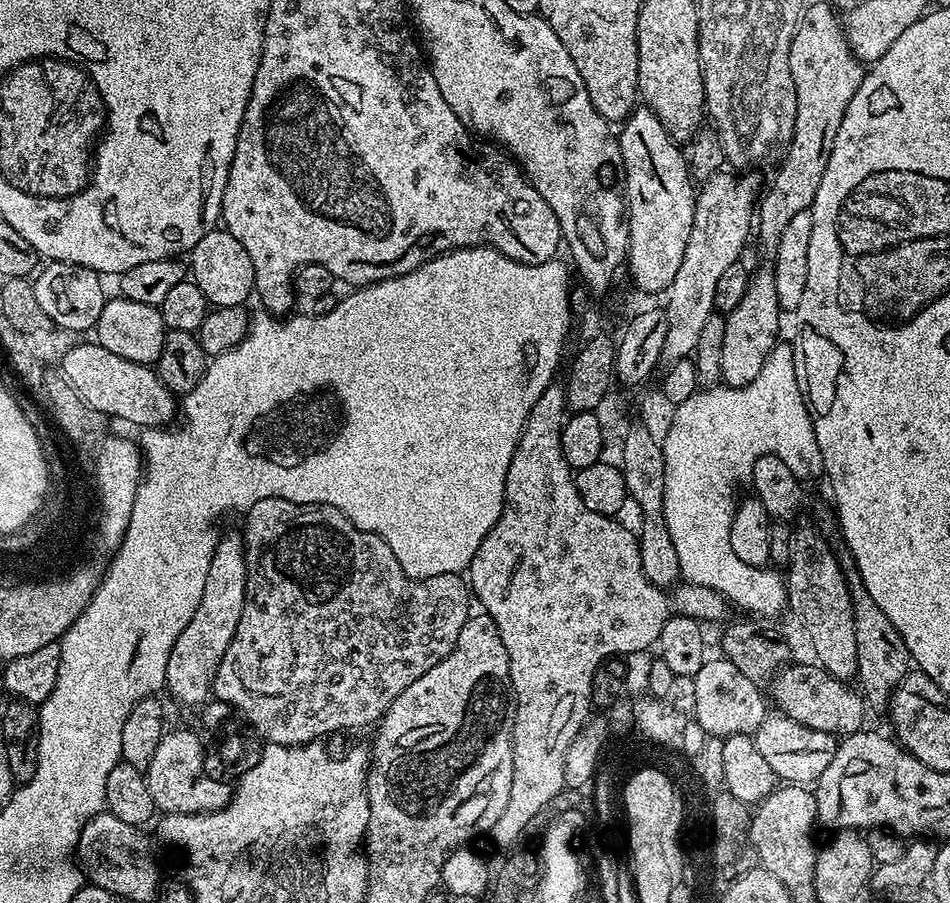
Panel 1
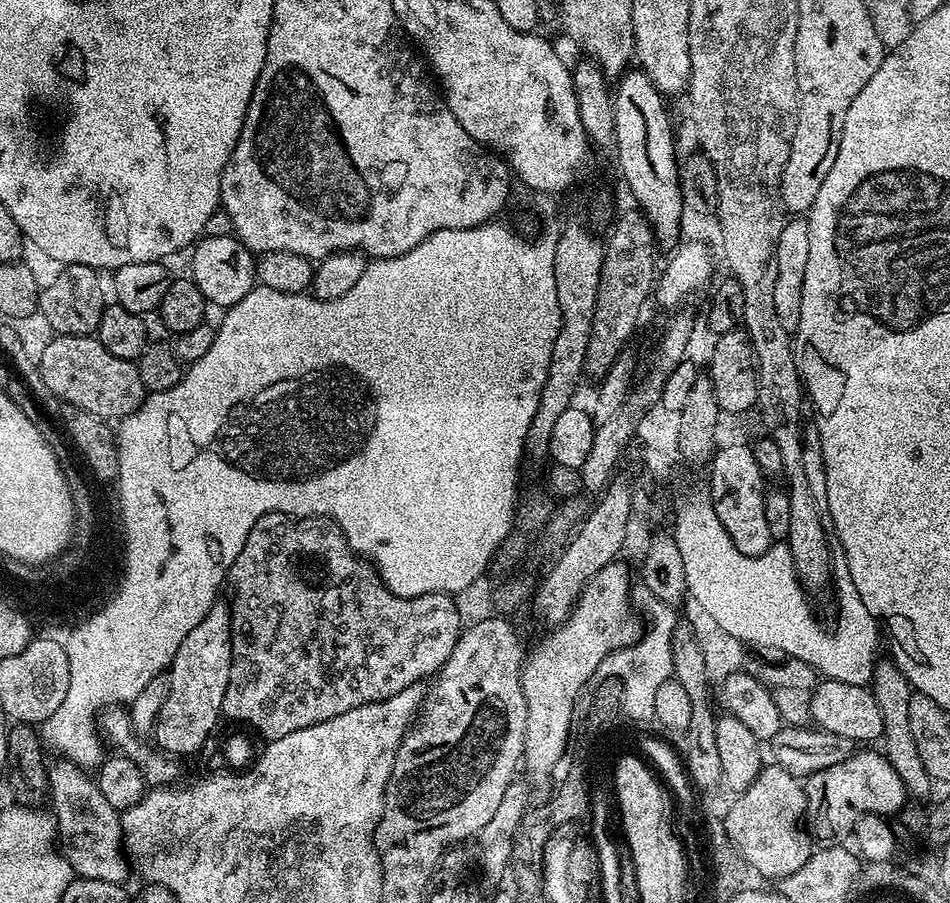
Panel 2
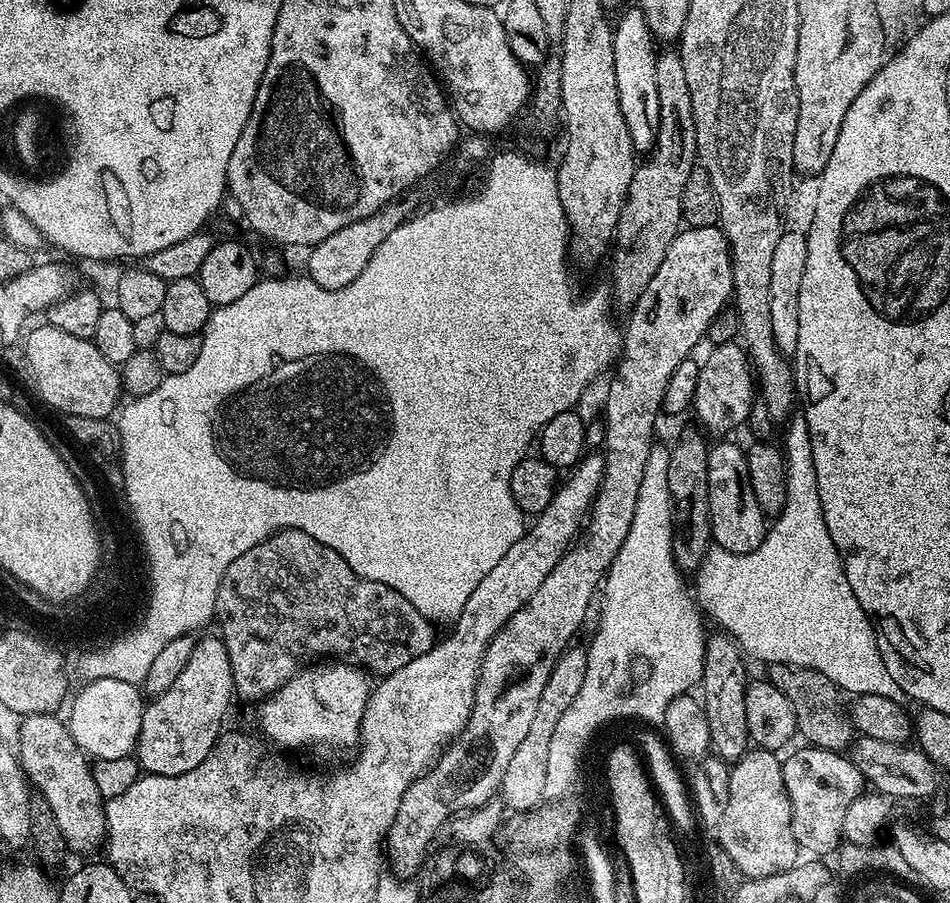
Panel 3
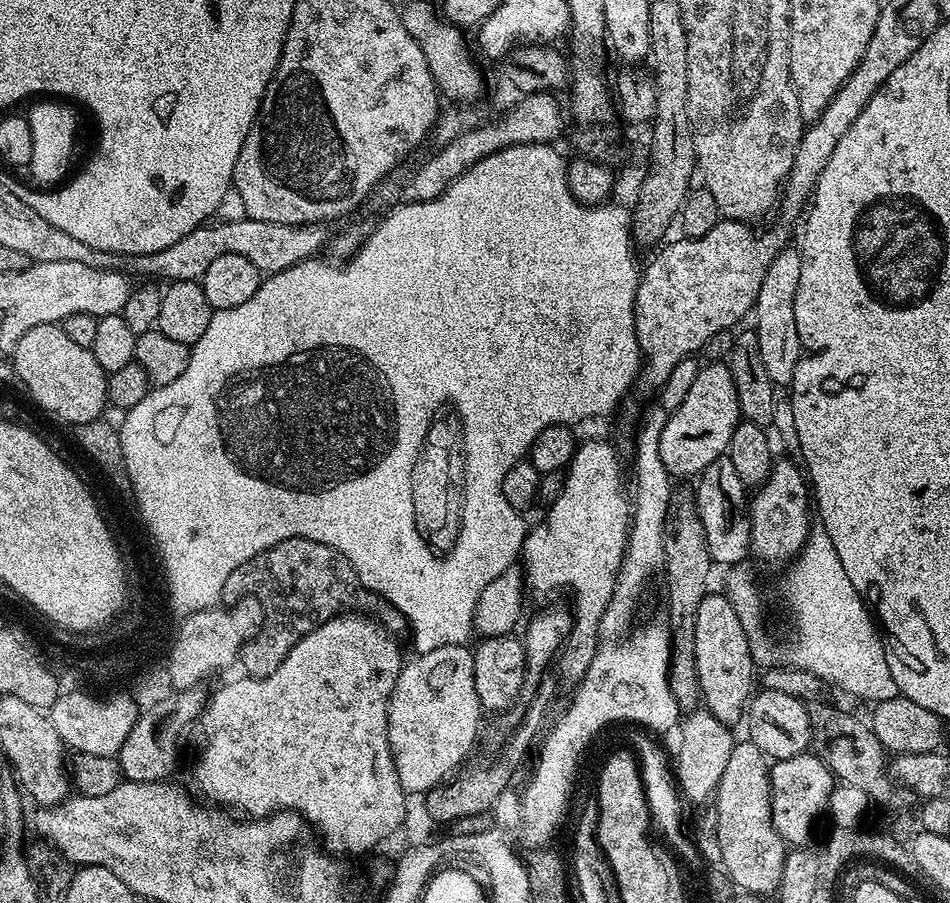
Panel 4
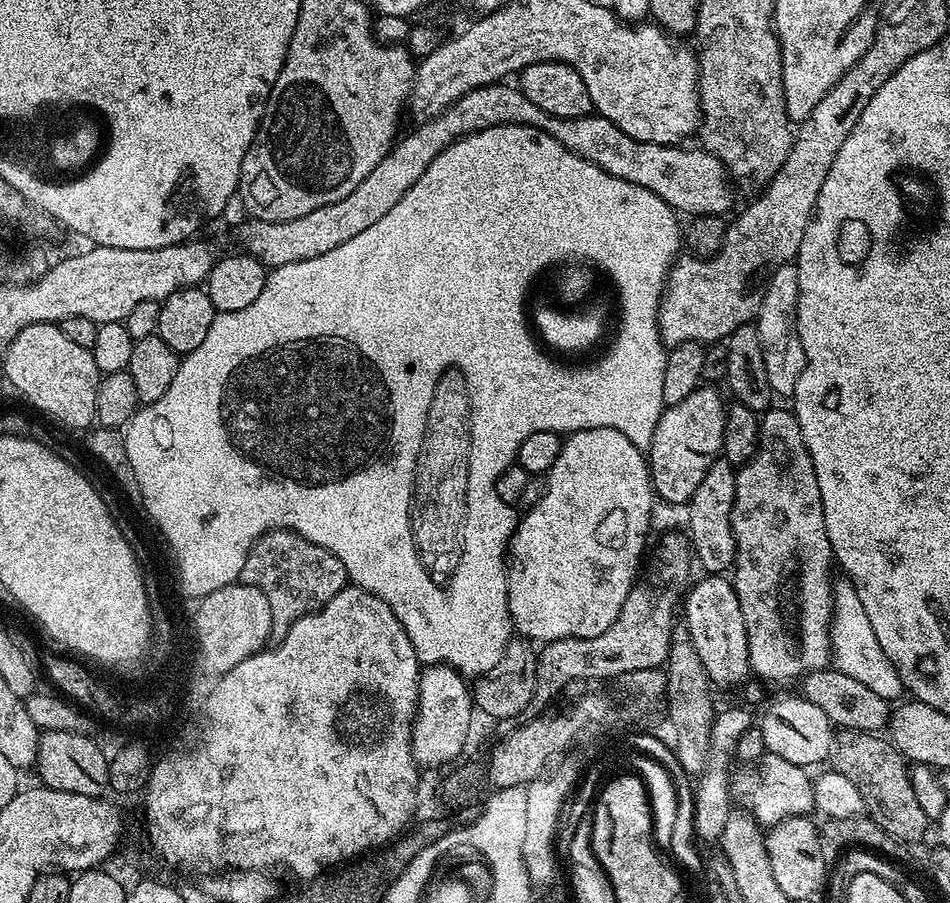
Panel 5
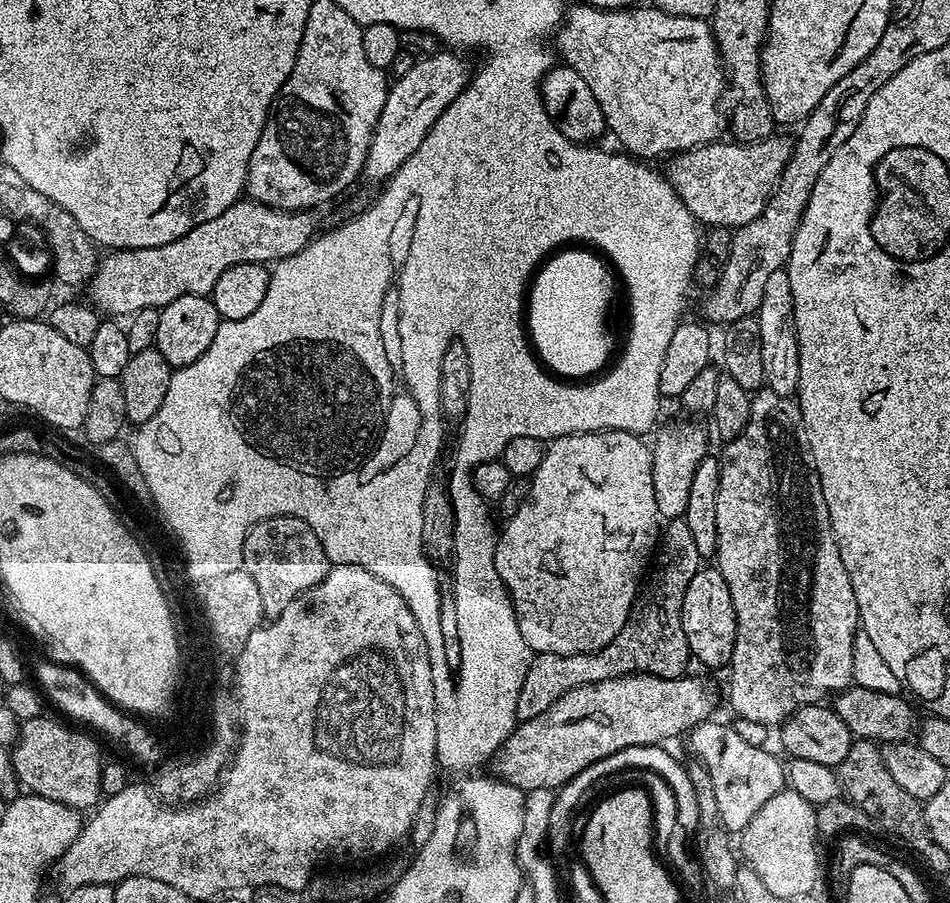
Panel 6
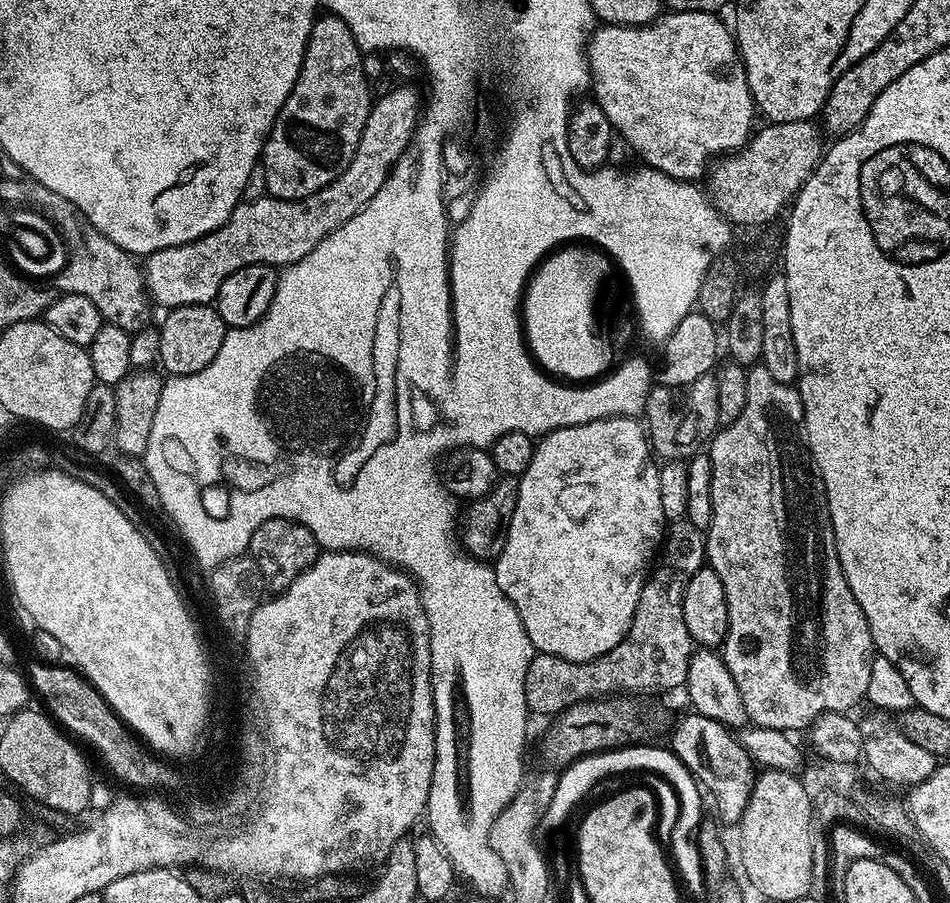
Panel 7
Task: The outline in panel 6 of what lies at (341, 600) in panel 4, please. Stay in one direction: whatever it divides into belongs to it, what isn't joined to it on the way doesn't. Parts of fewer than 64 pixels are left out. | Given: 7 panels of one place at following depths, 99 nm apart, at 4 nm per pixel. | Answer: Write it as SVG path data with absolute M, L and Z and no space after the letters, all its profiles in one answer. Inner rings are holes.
M275 516L258 521L246 534L242 558L246 574L254 578L258 594L262 594L262 606L268 618L282 614L290 602L318 586L318 582L326 578L330 567L328 556L314 530L310 530L302 518L293 516Z

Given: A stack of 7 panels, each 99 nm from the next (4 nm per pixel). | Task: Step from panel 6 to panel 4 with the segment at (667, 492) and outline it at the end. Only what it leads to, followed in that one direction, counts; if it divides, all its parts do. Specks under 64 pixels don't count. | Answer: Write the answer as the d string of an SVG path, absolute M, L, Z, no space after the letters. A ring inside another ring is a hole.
M724 362L705 363L701 367L698 378L694 378L690 391L682 401L682 406L678 406L678 410L674 410L667 417L665 429L662 430L659 453L670 476L672 478L677 478L677 476L699 477L700 473L706 470L706 466L710 466L710 462L714 462L719 456L727 453L730 438L734 438L734 430L740 423L742 423L742 417L738 404L738 391L735 389L729 365Z

